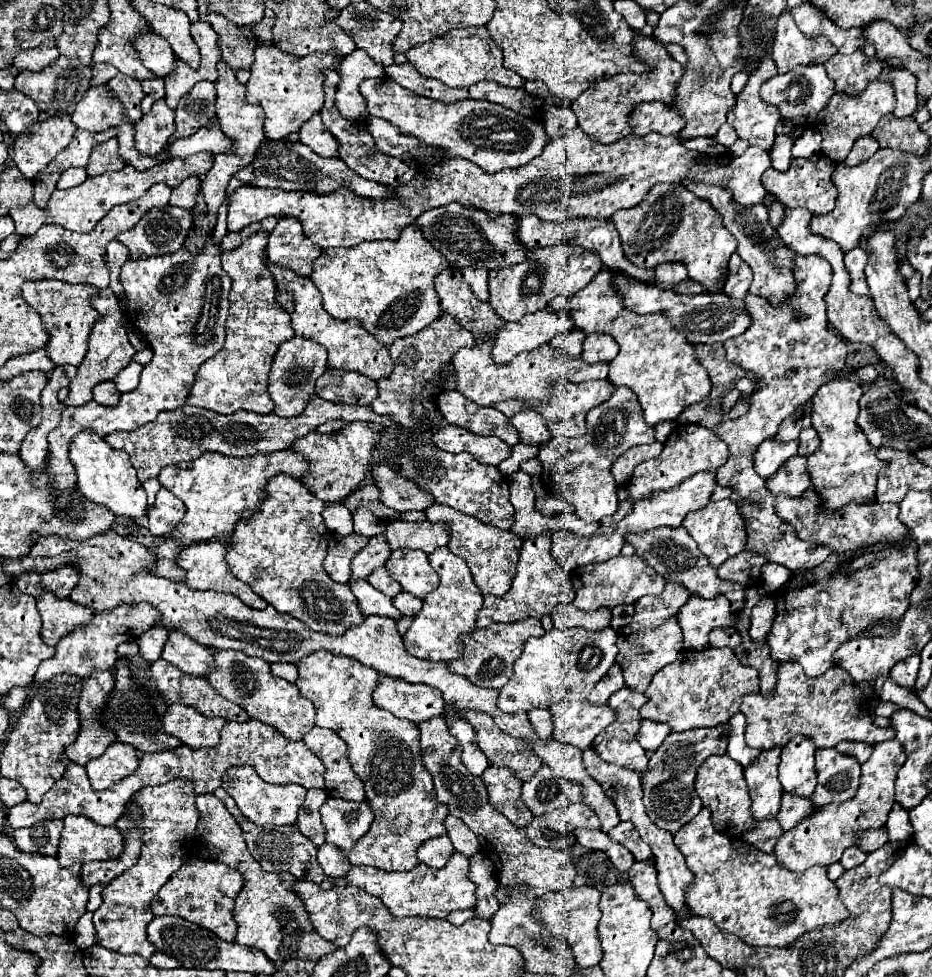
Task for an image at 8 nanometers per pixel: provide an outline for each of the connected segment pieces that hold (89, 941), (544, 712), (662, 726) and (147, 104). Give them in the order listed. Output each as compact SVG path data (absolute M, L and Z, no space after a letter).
M84 913L74 929L74 943L80 949L88 949L96 943L96 929L92 927L92 913Z
M534 709L528 713L532 727L536 729L536 733L540 735L540 739L550 739L552 737L552 727L554 727L554 719L550 709Z
M642 721L640 725L640 733L638 733L638 743L646 749L646 751L656 751L664 739L672 733L670 725L666 723L656 723L656 721Z
M154 77L154 79L146 79L142 81L142 87L144 87L144 99L142 99L142 111L148 111L152 107L154 101L158 99L164 99L166 91L164 91L164 81Z

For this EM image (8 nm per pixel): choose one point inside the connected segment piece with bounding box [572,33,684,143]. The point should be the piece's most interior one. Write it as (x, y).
(603, 112)

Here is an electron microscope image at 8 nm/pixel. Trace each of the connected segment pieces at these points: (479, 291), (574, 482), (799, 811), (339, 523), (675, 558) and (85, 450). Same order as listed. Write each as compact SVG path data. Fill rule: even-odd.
M466 267L466 269L462 269L462 275L464 275L464 279L470 283L474 295L476 295L478 299L486 301L486 299L488 299L488 285L486 285L486 281L488 281L488 271Z
M618 387L614 391L614 395L602 403L602 407L594 407L590 409L588 417L586 417L586 435L584 437L576 437L576 439L566 439L566 437L556 437L550 439L546 443L542 443L538 459L542 463L542 483L546 483L546 489L558 497L564 499L572 505L576 505L576 515L588 523L598 523L602 517L614 515L618 509L618 501L616 501L616 483L614 477L610 473L612 463L630 447L634 445L650 445L654 443L654 429L650 425L646 425L646 421L642 419L642 407L636 399L636 395L628 389L628 387Z
M782 793L782 807L778 813L778 821L782 823L782 829L794 829L800 821L814 815L816 807L810 797L798 797L790 793Z
M330 503L322 511L324 525L338 535L352 535L352 513L342 503Z
M660 527L654 531L634 533L634 535L628 535L626 541L632 543L636 547L636 553L642 555L646 559L646 563L650 567L654 567L664 579L680 583L682 587L686 587L690 591L690 595L696 595L702 599L714 599L718 595L724 595L724 597L728 597L734 615L738 615L742 611L742 607L746 603L746 587L740 583L718 579L716 569L710 565L706 555L702 555L702 551L698 549L698 545L694 543L694 539L688 535L688 531L684 527L678 527L678 529Z
M80 431L72 443L68 457L76 469L78 489L84 493L86 499L108 507L114 515L126 519L140 519L146 515L146 491L142 483L136 479L136 471L128 461L128 453L122 449L112 449L104 443L104 439L92 431Z

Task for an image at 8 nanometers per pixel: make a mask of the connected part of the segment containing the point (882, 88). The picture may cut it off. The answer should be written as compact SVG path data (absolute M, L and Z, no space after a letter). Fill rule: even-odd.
M874 81L866 87L866 91L858 97L848 97L848 95L840 95L836 93L830 103L826 105L826 109L822 109L818 113L818 119L816 119L816 129L822 133L824 141L822 141L822 151L836 163L842 163L854 141L864 137L864 135L870 135L876 127L876 123L886 115L886 113L892 113L894 111L894 87L888 83L888 81Z

